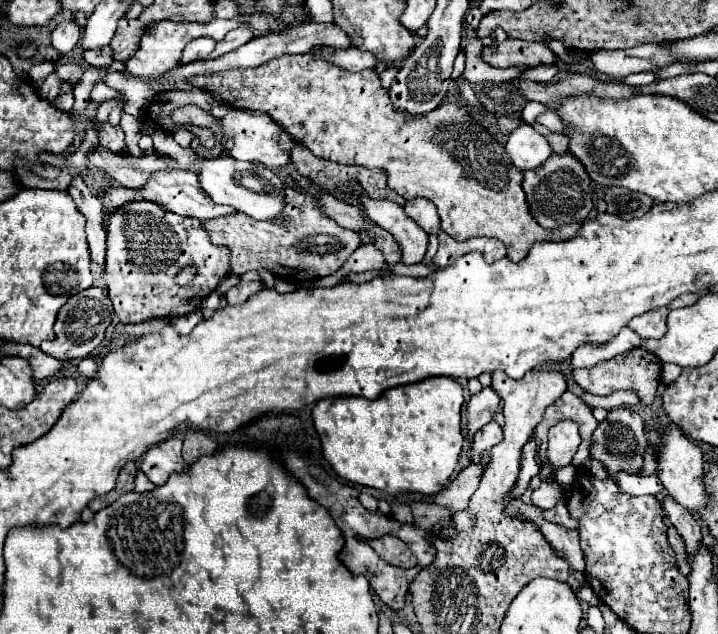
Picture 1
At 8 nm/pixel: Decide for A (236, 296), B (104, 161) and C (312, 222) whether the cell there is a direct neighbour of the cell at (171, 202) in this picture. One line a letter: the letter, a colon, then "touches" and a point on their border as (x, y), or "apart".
A: apart
B: touches (141, 186)
C: touches (219, 216)

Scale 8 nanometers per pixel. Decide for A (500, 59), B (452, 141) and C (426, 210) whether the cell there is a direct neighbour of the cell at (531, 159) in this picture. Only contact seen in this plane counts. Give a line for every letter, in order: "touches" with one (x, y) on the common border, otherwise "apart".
A: apart
B: touches (510, 161)
C: apart

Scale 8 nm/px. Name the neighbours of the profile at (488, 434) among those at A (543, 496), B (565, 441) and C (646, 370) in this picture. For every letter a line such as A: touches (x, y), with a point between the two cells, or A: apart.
A: apart
B: apart
C: apart

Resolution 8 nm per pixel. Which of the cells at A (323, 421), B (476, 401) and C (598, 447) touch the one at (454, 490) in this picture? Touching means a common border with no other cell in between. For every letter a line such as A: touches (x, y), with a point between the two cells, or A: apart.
A: touches (445, 484)
B: apart
C: apart

